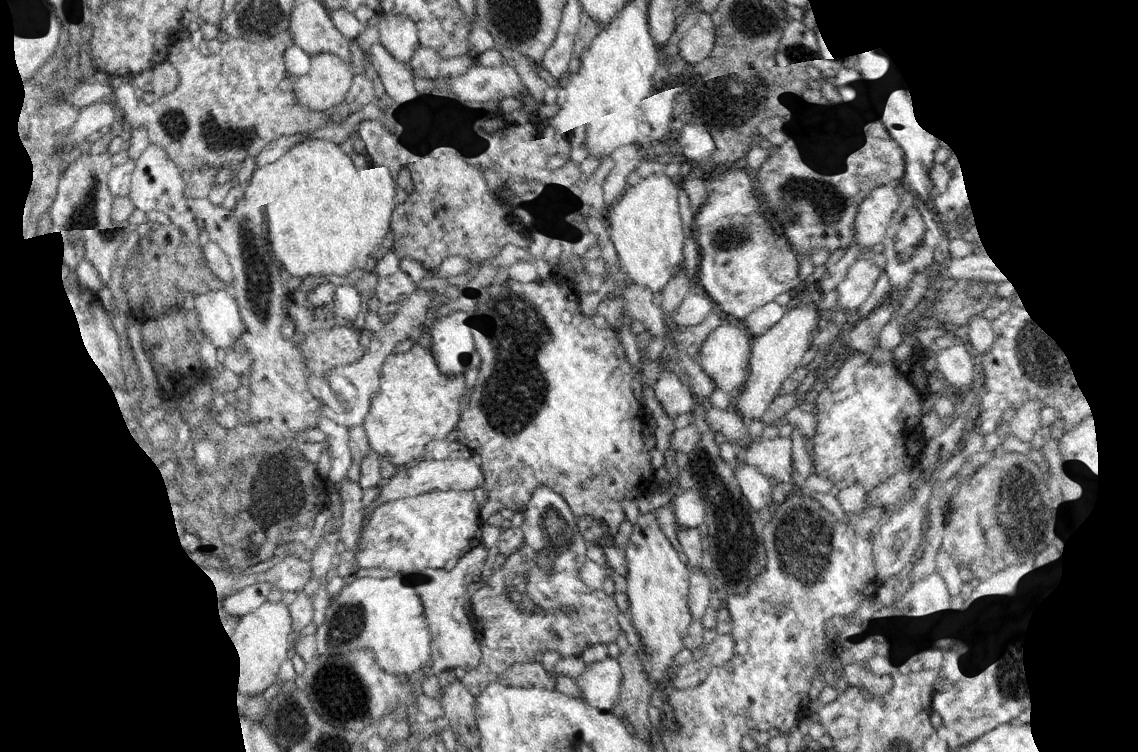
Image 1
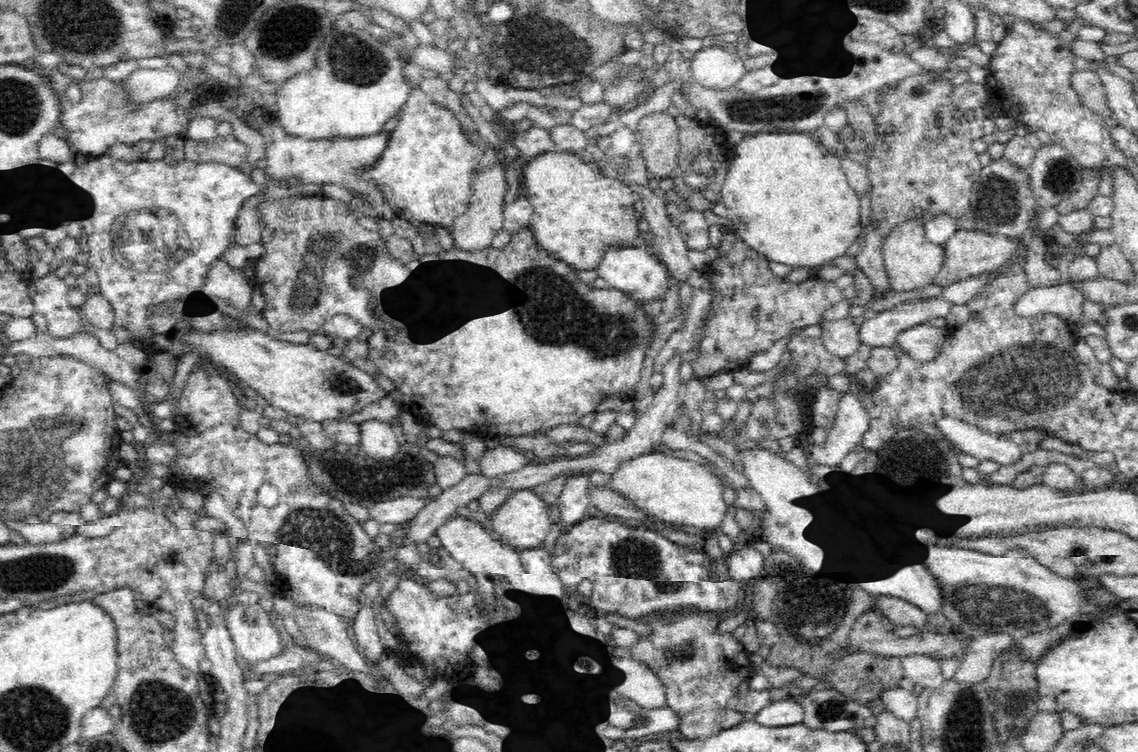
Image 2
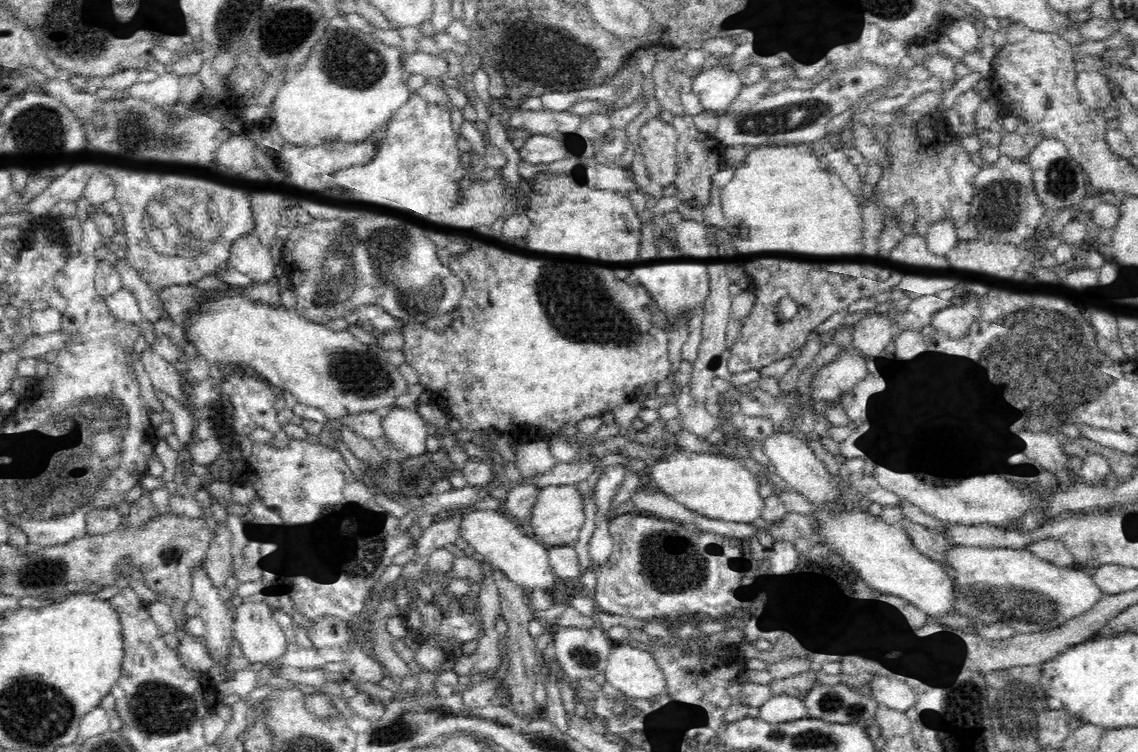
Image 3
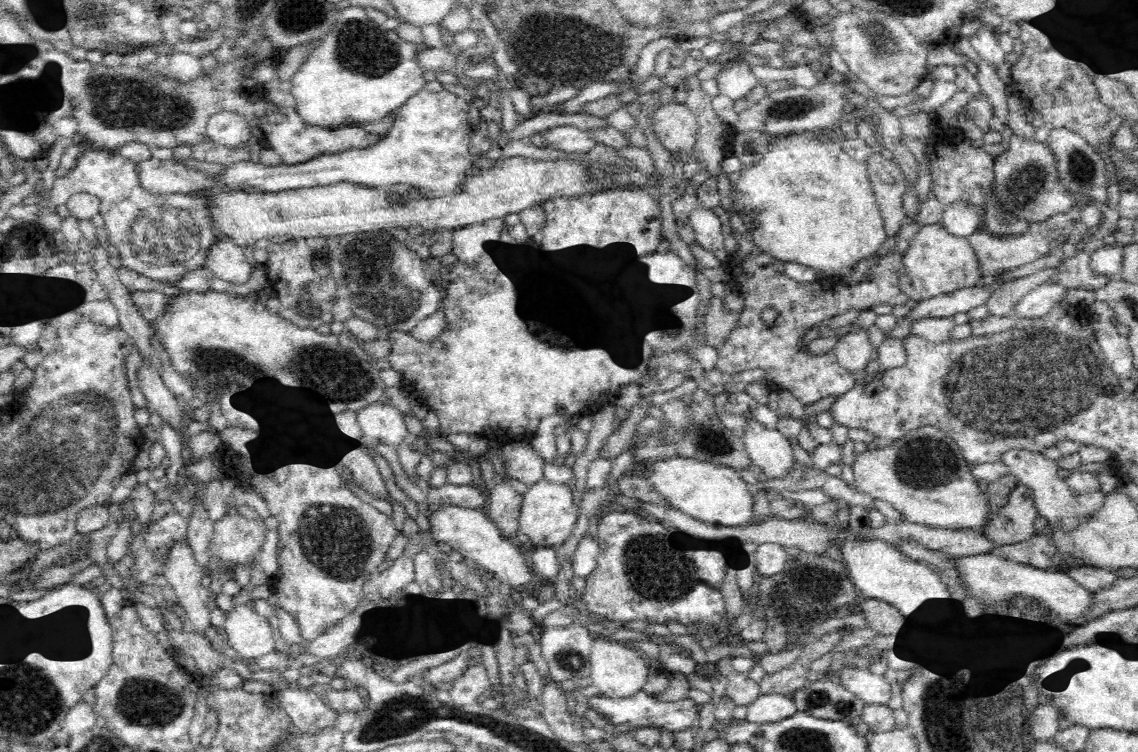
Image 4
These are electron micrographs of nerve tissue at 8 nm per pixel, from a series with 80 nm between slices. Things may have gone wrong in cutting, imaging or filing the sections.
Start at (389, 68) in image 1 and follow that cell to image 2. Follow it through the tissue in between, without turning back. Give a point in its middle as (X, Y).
(883, 331)

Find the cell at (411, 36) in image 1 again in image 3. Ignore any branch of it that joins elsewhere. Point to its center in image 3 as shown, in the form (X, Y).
(956, 323)

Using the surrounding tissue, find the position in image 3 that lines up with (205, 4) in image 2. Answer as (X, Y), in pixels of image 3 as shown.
(203, 14)

